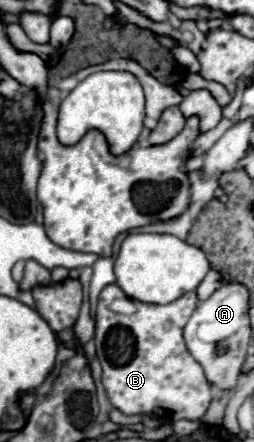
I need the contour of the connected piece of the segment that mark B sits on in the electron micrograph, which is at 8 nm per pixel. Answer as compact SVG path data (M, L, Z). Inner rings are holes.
M116 284L106 286L100 294L100 302L96 310L96 336L94 336L96 356L102 364L102 384L106 388L110 404L124 414L148 414L148 416L164 418L164 424L176 420L202 420L212 400L212 386L206 380L202 366L186 350L182 338L182 328L198 304L196 292L186 292L178 300L164 306L140 302L138 310L130 316L116 314L110 310L112 300L122 296L124 292Z

